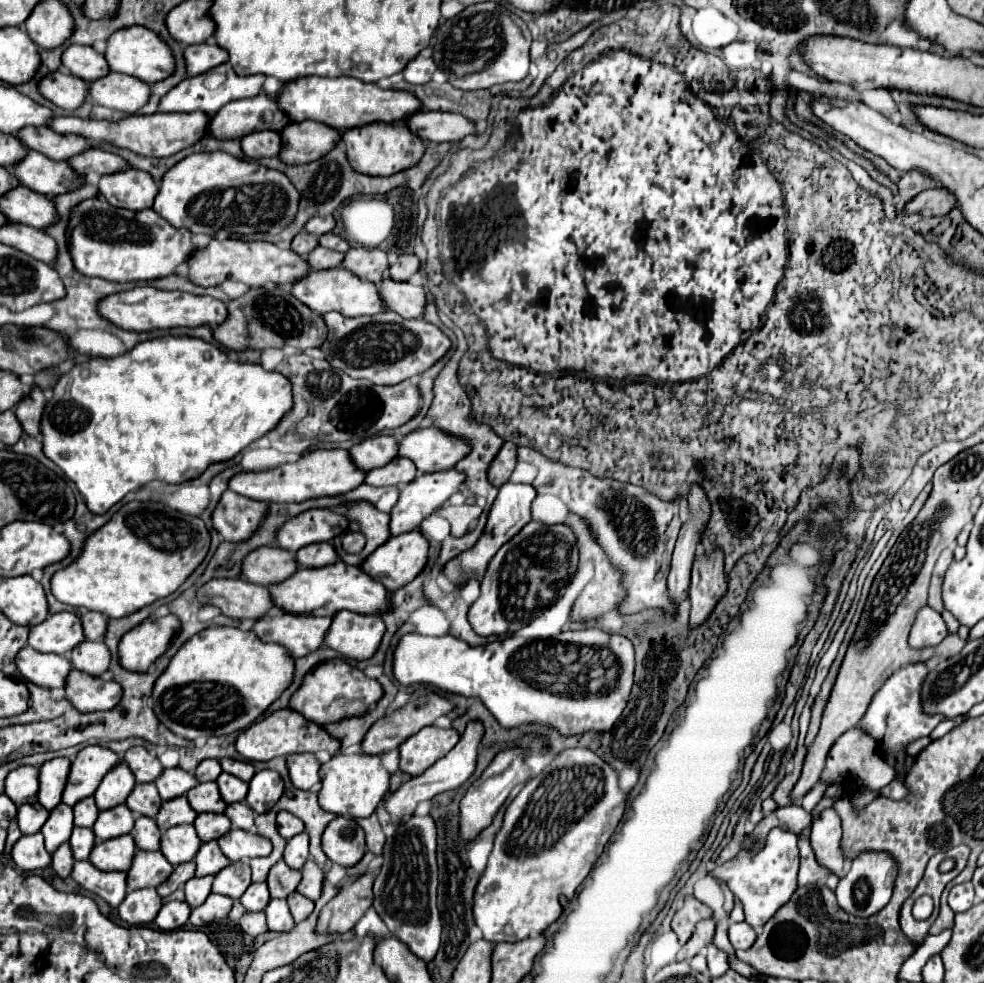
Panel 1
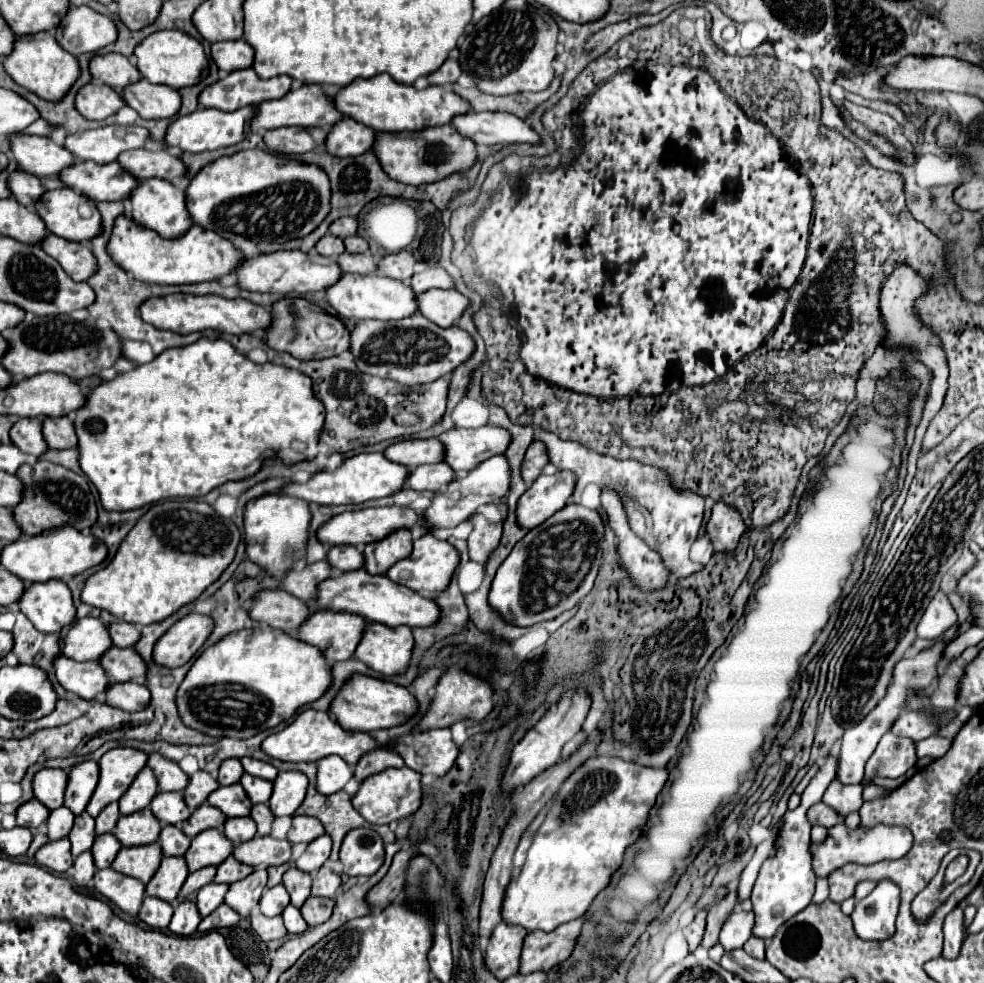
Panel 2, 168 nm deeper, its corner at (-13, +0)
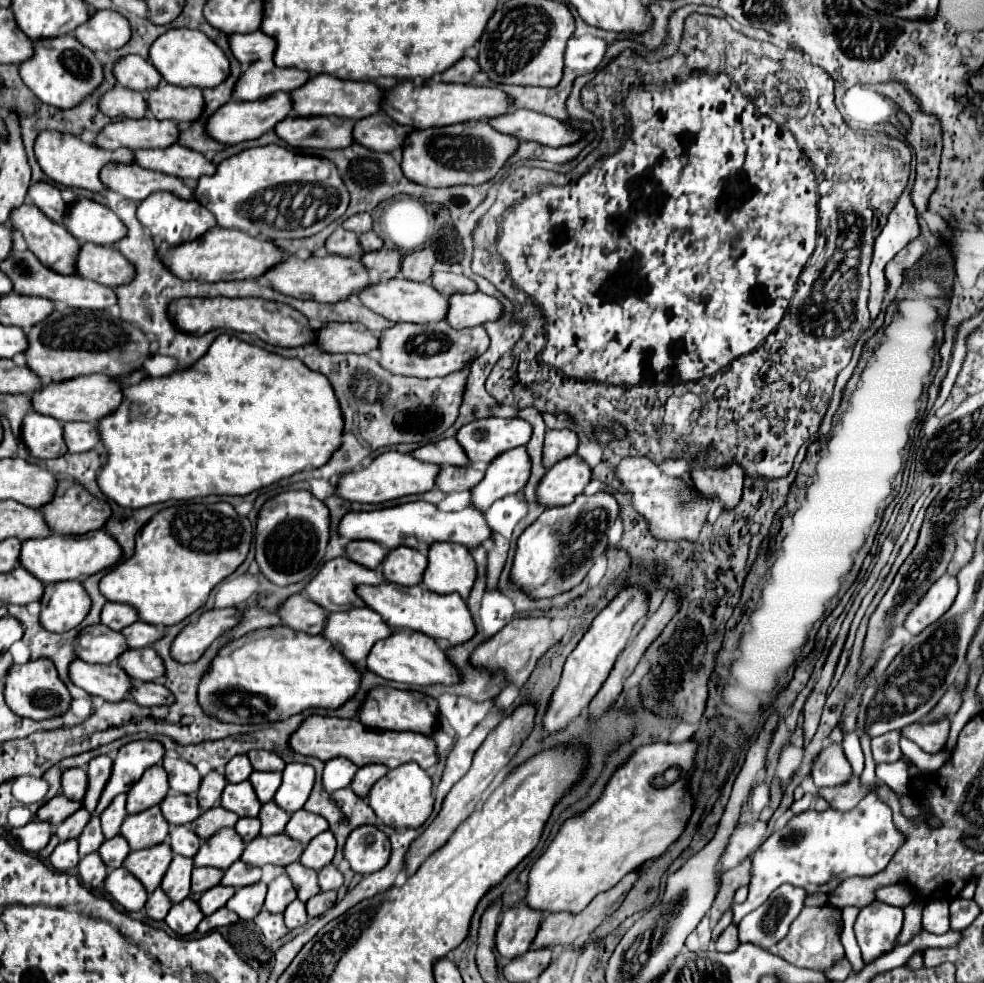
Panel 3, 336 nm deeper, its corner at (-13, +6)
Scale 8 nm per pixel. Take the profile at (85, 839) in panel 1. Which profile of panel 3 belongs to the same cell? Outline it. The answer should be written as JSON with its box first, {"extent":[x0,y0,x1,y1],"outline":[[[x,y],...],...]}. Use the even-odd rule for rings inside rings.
{"extent":[98,836,130,870],"outline":[[[114,836],[110,840],[106,840],[102,844],[102,850],[98,850],[104,864],[108,866],[108,870],[116,870],[122,866],[122,862],[126,860],[126,856],[130,854],[130,846],[126,842],[126,838],[122,836]]]}

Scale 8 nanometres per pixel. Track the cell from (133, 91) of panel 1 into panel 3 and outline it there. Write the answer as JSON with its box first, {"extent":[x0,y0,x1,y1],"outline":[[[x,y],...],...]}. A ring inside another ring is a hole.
{"extent":[148,82,204,122],"outline":[[[162,82],[158,88],[148,90],[148,106],[156,118],[178,122],[196,122],[204,112],[202,90],[182,90]]]}

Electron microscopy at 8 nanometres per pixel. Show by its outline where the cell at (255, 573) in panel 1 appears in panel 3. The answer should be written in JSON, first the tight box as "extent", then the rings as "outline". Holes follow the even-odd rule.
{"extent":[306,558,386,612],"outline":[[[334,558],[330,562],[326,562],[320,570],[320,574],[316,574],[314,578],[310,578],[310,582],[306,584],[306,594],[312,598],[312,602],[316,602],[318,606],[322,606],[326,612],[342,612],[342,610],[350,610],[350,608],[364,608],[364,600],[356,594],[356,588],[362,584],[368,586],[378,586],[382,584],[386,578],[382,574],[382,570],[370,570],[366,566],[360,566],[348,558]]]}

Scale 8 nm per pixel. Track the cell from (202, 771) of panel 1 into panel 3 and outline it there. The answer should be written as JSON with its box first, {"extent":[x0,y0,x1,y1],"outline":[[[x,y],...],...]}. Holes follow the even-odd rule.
{"extent":[226,756,254,784],"outline":[[[234,756],[228,764],[226,764],[226,780],[232,782],[232,784],[238,784],[238,782],[244,782],[250,778],[250,774],[254,772],[248,756]]]}

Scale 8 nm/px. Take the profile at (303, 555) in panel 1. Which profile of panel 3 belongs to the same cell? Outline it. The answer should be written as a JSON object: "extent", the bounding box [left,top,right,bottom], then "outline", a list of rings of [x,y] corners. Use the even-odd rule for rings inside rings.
{"extent":[346,540,388,568],"outline":[[[354,540],[346,546],[346,552],[350,556],[350,560],[362,564],[362,566],[368,566],[368,568],[378,568],[384,558],[388,556],[384,546],[378,546],[376,542],[370,542],[370,540]]]}

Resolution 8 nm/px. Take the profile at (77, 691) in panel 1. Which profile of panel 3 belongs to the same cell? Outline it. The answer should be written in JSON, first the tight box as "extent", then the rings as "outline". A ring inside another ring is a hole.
{"extent":[130,682,174,706],"outline":[[[148,682],[148,684],[138,684],[134,686],[134,694],[130,694],[134,702],[138,702],[140,706],[170,706],[174,704],[174,694],[156,682]]]}

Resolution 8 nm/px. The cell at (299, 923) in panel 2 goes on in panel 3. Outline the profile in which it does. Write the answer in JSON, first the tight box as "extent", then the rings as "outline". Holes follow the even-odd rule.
{"extent":[284,900,308,930],"outline":[[[294,900],[294,902],[286,908],[286,912],[284,912],[284,920],[286,920],[286,926],[288,926],[290,930],[304,926],[304,924],[308,922],[306,906],[304,906],[300,900]]]}

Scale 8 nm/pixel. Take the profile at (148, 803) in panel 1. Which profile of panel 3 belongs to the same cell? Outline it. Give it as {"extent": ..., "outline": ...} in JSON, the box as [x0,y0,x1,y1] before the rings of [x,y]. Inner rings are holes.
{"extent":[160,794,202,826],"outline":[[[168,794],[160,806],[162,806],[162,814],[168,820],[168,824],[174,824],[174,826],[190,824],[202,814],[196,796],[190,796],[190,794],[188,796],[186,794]]]}

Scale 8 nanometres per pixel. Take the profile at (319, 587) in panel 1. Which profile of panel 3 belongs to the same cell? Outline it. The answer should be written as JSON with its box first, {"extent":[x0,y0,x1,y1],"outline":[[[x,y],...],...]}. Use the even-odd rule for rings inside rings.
{"extent":[358,582,476,646],"outline":[[[384,582],[382,586],[360,586],[358,594],[372,610],[376,610],[384,618],[384,622],[390,628],[408,628],[414,632],[422,632],[430,638],[442,638],[450,646],[464,644],[476,634],[476,624],[460,594],[442,596],[422,586],[406,588],[406,586],[396,586],[390,582]]]}

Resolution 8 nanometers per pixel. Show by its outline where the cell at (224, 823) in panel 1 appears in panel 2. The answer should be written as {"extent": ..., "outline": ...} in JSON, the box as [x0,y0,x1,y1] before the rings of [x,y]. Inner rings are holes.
{"extent":[224,816,256,844],"outline":[[[242,816],[242,818],[228,818],[224,822],[224,836],[228,836],[234,844],[246,842],[256,834],[256,824],[250,816]]]}

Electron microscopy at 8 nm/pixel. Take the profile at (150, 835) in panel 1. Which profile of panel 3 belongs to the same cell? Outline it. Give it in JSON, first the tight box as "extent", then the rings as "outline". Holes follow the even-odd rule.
{"extent":[170,826,200,858],"outline":[[[170,826],[170,846],[174,854],[194,858],[200,848],[200,838],[188,826]]]}

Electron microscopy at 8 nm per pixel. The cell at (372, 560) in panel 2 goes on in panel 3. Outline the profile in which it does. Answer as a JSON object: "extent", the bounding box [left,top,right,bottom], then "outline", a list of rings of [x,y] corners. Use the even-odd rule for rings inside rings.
{"extent":[382,546,428,586],"outline":[[[402,546],[398,550],[390,550],[388,558],[382,562],[382,572],[388,582],[400,586],[418,586],[422,582],[426,564],[428,560],[422,552]]]}

